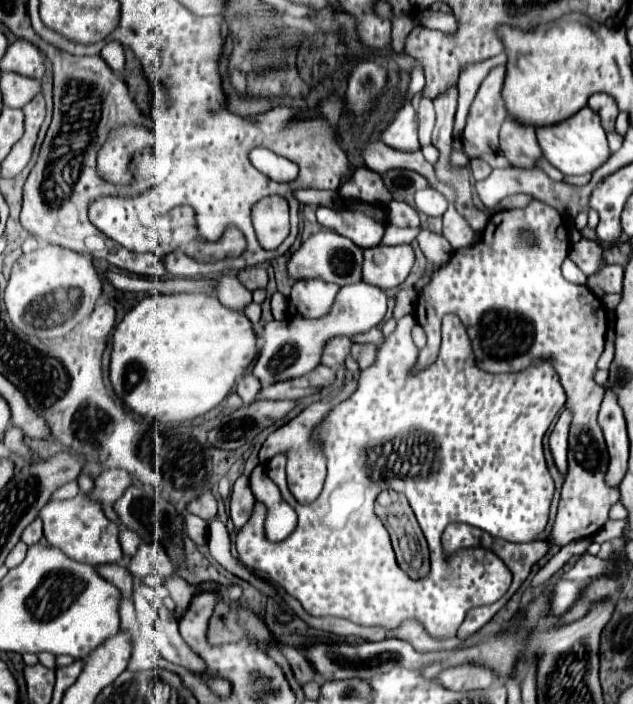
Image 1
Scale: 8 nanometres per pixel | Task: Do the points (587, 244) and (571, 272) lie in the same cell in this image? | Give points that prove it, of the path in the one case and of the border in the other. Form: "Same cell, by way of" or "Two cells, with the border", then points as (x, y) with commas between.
Two cells, with the border (568, 258), (571, 259), (573, 263), (576, 263), (577, 267), (579, 267), (579, 269), (581, 269), (581, 271), (590, 279)

